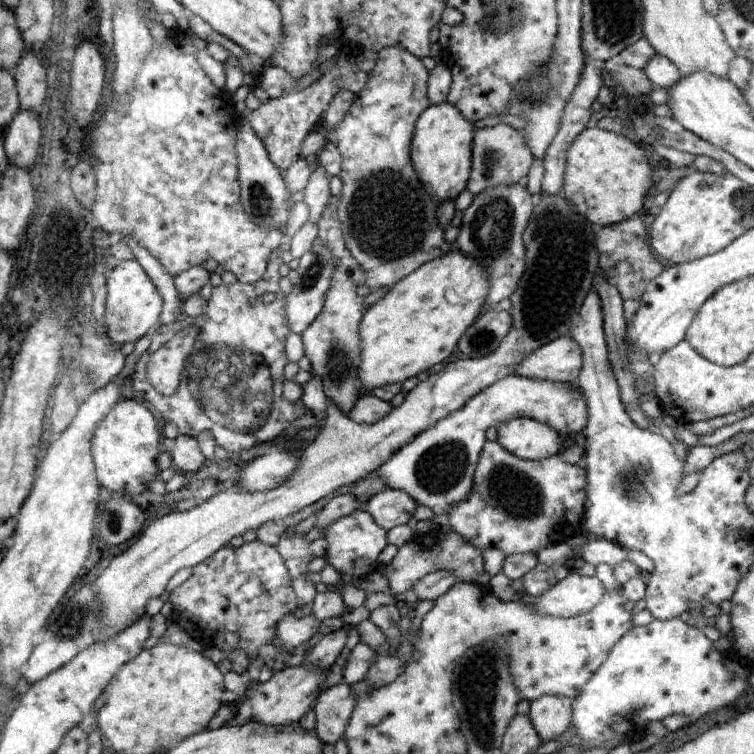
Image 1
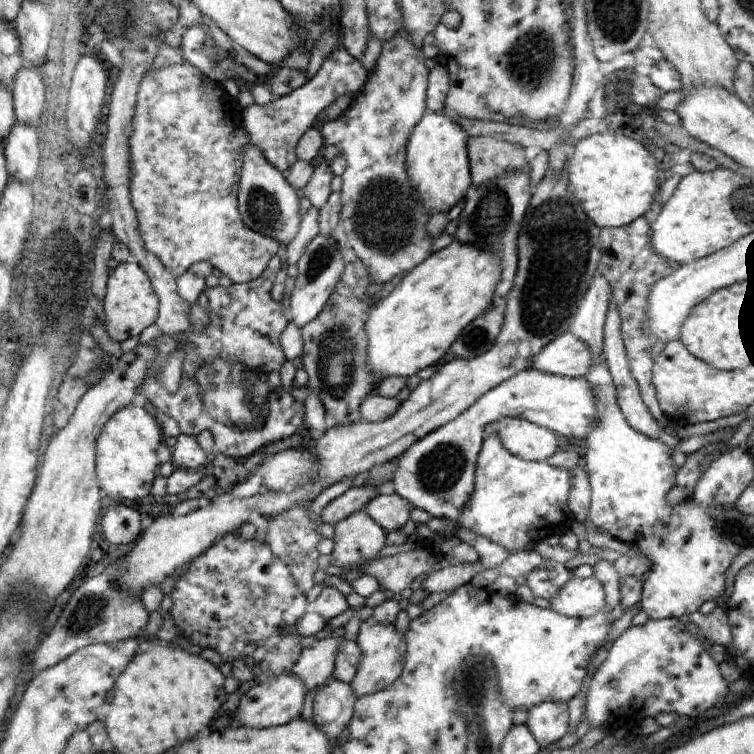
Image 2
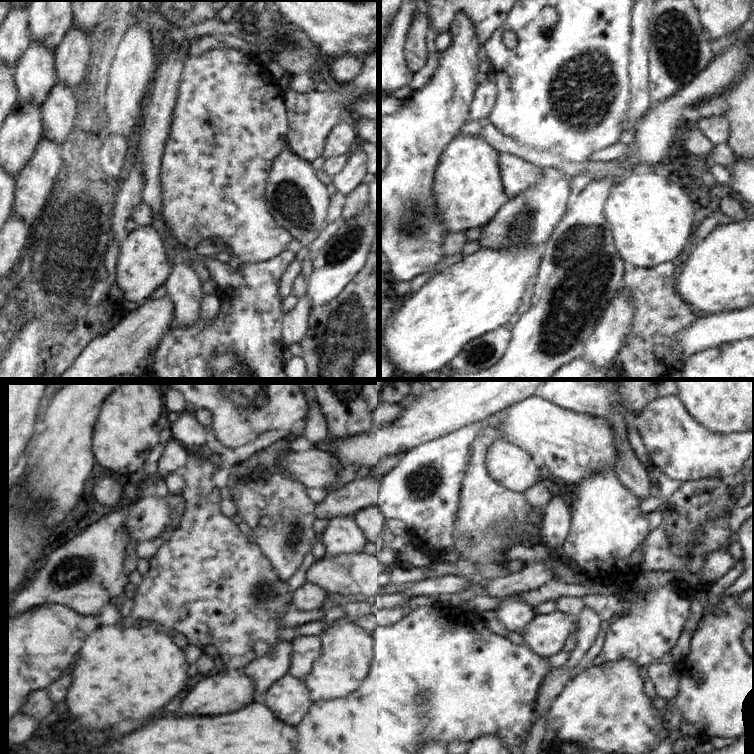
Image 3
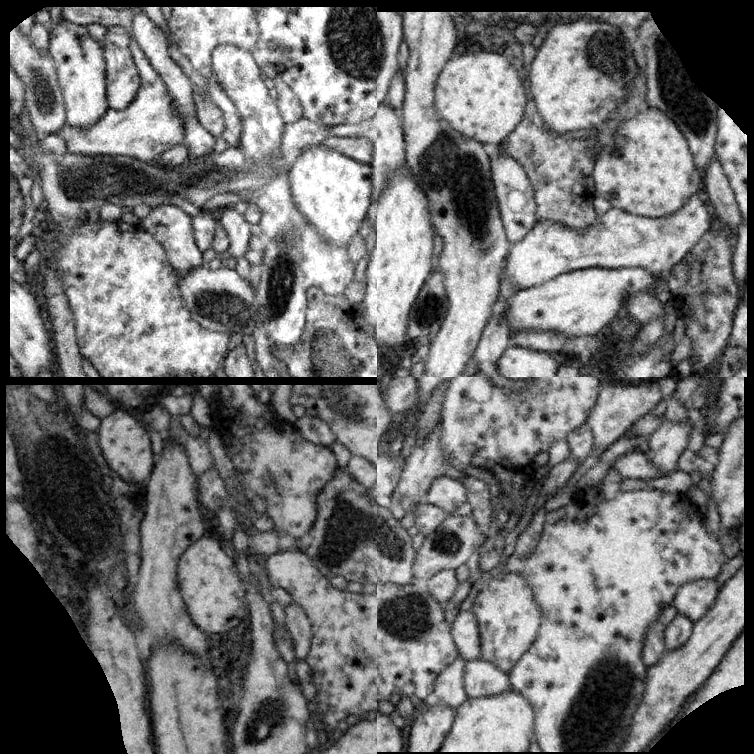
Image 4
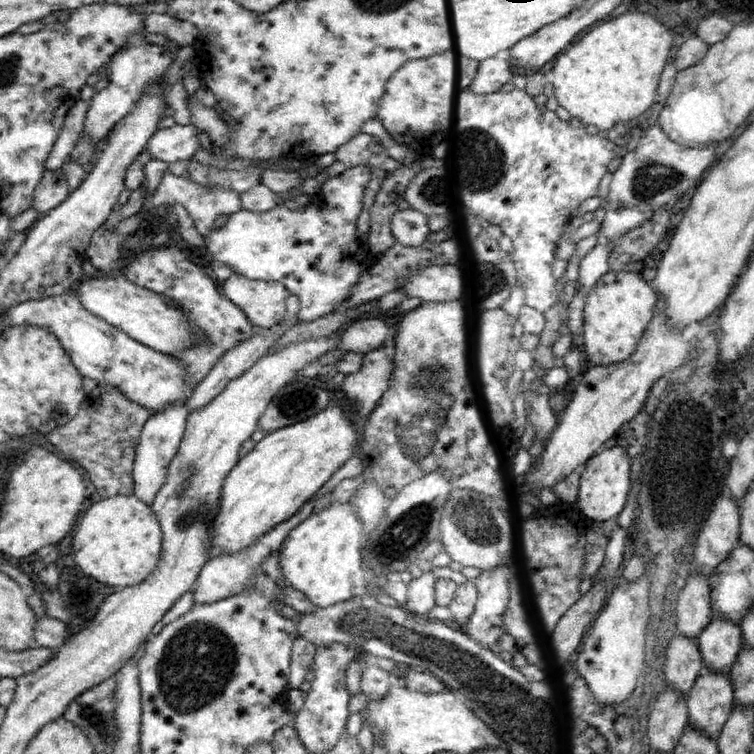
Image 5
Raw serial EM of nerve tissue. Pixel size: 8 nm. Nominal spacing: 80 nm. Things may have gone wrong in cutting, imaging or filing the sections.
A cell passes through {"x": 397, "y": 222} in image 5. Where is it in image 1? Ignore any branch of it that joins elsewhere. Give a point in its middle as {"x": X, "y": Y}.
{"x": 392, "y": 509}

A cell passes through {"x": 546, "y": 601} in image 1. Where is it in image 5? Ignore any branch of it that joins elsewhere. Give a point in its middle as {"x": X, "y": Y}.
{"x": 171, "y": 144}

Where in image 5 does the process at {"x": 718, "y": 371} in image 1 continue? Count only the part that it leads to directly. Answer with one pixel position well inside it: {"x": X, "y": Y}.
{"x": 101, "y": 352}

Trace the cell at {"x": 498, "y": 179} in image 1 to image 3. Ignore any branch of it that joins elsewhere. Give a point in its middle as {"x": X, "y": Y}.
{"x": 518, "y": 176}

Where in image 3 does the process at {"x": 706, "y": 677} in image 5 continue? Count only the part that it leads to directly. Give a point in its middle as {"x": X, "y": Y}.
{"x": 51, "y": 15}

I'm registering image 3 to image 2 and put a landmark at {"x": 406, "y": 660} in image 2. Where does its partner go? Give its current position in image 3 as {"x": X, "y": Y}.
{"x": 370, "y": 669}

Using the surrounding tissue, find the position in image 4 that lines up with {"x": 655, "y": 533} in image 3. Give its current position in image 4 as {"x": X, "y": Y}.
{"x": 683, "y": 327}

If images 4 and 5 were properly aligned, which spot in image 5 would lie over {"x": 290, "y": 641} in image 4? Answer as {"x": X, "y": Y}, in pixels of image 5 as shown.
{"x": 585, "y": 231}

